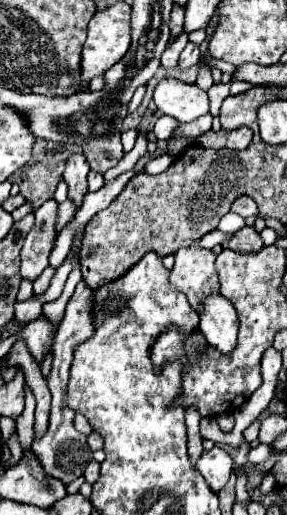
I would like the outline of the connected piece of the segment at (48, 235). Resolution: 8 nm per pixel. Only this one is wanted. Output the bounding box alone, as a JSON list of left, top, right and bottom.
[21,200,57,280]

